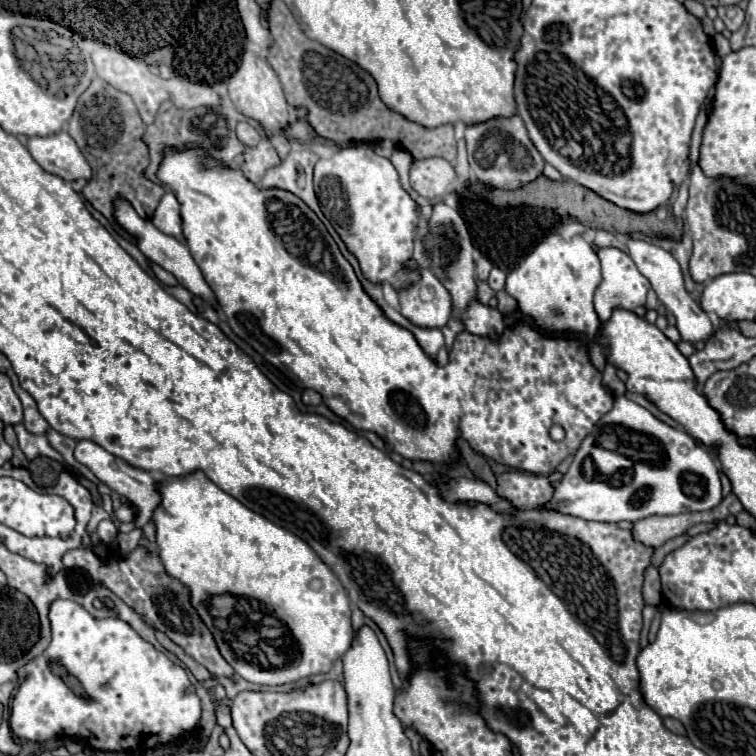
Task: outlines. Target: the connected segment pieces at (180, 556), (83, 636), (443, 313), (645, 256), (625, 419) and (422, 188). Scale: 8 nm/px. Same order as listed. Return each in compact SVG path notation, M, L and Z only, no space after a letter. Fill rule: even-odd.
M201 472L187 478L165 478L159 482L159 492L163 502L155 510L153 522L157 526L161 562L169 576L191 588L193 606L215 636L219 652L233 670L247 682L263 686L279 686L303 676L329 672L333 660L341 658L351 646L351 606L345 588L341 588L337 576L333 576L331 568L313 552L313 548L293 532L287 532L245 508ZM215 596L227 598L225 610L231 610L229 616L225 616L225 612L221 612L223 618L211 616L209 602Z
M55 600L49 610L53 640L49 648L31 664L19 670L19 686L11 700L11 730L21 740L45 742L53 736L69 736L87 742L97 750L135 750L149 748L155 744L167 744L181 738L197 728L201 706L195 692L189 692L189 678L183 668L173 664L163 652L157 652L149 642L145 642L129 624L119 618L93 618L85 608L71 600ZM59 666L65 674L79 680L83 696L75 694L69 684L53 670Z
M421 268L421 280L413 288L405 288L397 296L401 314L417 326L443 328L451 318L451 296L427 268Z
M629 238L627 240L627 248L629 248L629 256L635 262L635 266L639 268L639 272L651 282L651 288L655 290L659 302L675 316L677 330L681 334L681 340L683 342L707 342L709 336L713 336L715 324L701 310L701 306L689 296L689 292L685 290L683 276L681 276L681 268L675 262L675 258L667 250L663 250L663 248L655 246L655 244L649 244L645 240L633 240L633 238Z
M617 396L613 410L581 442L567 474L543 508L615 524L621 520L635 522L653 514L711 510L721 498L717 466L695 438L667 426L625 396Z
M425 158L411 162L411 186L417 194L431 200L443 196L455 180L455 170L447 160Z

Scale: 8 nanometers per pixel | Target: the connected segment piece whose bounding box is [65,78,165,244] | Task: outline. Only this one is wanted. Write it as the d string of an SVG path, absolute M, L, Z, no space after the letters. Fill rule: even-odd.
M95 78L91 86L81 94L73 118L67 122L65 130L77 142L85 158L89 158L87 162L95 172L91 184L83 188L83 196L95 210L99 210L111 222L111 226L125 240L135 244L135 236L125 232L125 228L121 228L113 216L115 202L127 200L143 220L149 220L165 190L163 186L157 186L155 182L145 178L145 168L149 164L149 148L147 142L143 140L145 124L141 122L131 96L113 88L111 84L105 84L105 80ZM81 122L83 122L83 144L81 144Z

